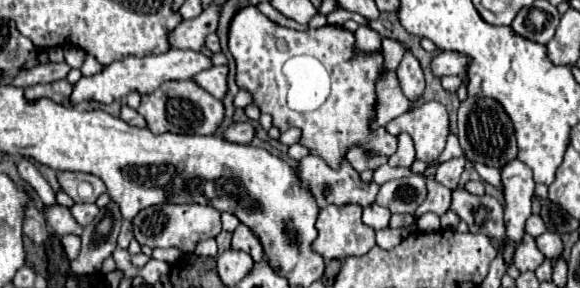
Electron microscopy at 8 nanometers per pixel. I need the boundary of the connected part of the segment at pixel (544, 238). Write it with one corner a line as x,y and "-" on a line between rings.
544,233
544,235
540,235
538,239
536,239
536,245
538,245
538,249
548,257
548,259
556,259
558,255
562,255
562,251
564,251
564,245
562,245
562,239
560,239
560,235
556,235
556,233

